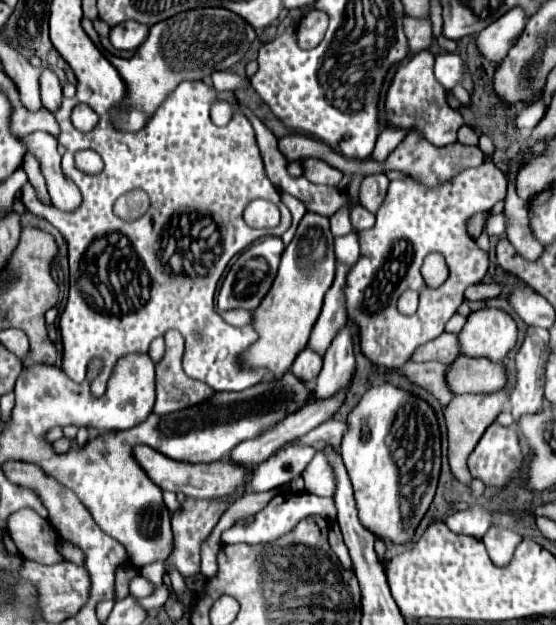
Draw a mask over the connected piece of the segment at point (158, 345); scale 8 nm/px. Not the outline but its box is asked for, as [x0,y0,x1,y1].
[149,337,165,364]

